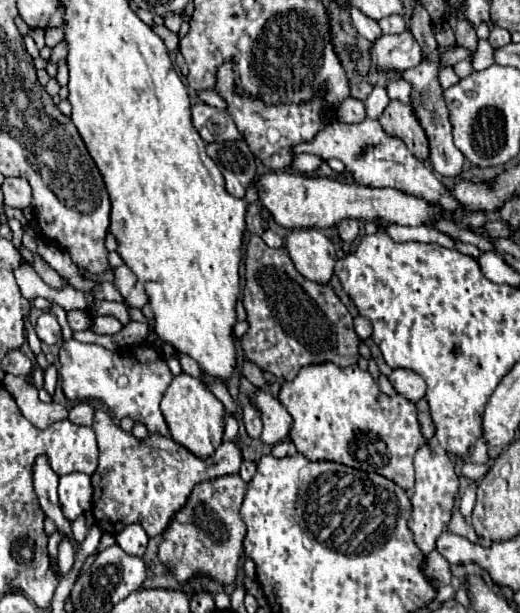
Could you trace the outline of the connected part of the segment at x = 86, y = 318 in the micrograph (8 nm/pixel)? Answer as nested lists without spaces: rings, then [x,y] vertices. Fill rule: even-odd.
[[[72,310],[72,312],[68,312],[68,324],[70,324],[70,328],[74,332],[88,330],[90,324],[92,324],[92,318],[90,318],[90,314],[86,310]]]

